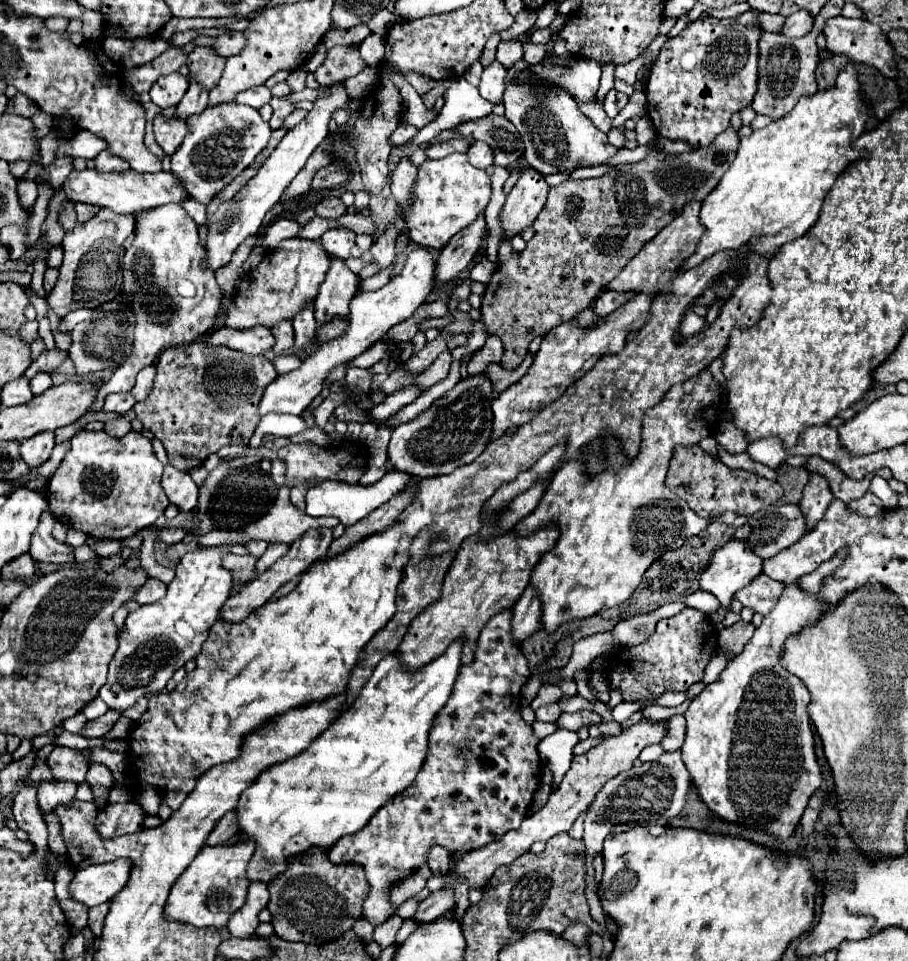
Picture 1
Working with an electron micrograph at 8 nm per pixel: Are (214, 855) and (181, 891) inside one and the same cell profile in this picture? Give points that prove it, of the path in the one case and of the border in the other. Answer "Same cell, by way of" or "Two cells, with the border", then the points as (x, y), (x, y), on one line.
Same cell, by way of (188, 883)

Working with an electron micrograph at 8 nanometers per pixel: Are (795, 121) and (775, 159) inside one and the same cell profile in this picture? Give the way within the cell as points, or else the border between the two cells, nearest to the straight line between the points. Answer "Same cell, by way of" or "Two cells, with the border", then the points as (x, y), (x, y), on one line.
Same cell, by way of (781, 138)

